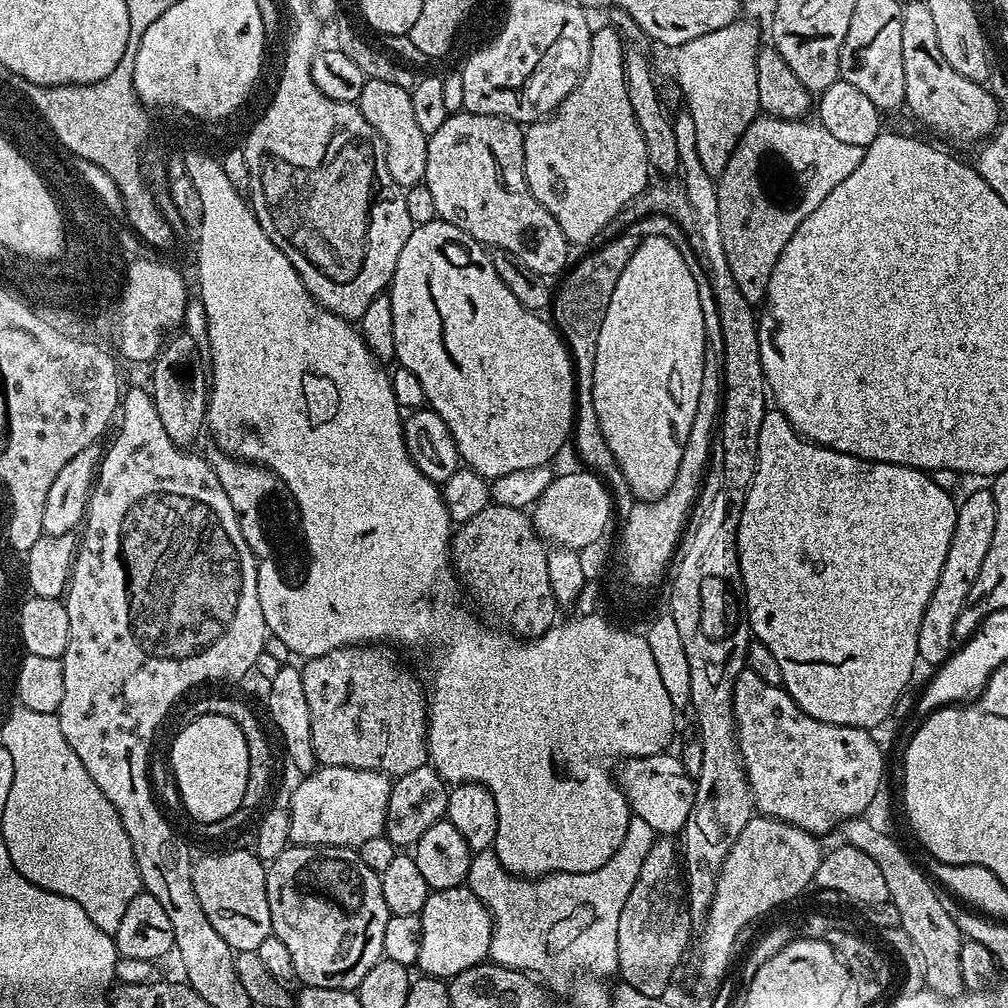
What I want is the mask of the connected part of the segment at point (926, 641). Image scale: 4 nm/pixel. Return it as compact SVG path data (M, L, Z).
M987 487L959 501L954 538L950 538L950 550L946 550L946 562L942 562L942 574L938 574L938 586L934 586L934 594L930 594L930 602L926 602L922 622L918 626L916 654L923 663L925 660L931 666L939 666L954 651L954 622L958 622L958 614L962 614L968 602L970 586L974 586L978 570L982 570L982 562L986 562L986 550L990 550L990 542L994 538L995 517L996 503Z

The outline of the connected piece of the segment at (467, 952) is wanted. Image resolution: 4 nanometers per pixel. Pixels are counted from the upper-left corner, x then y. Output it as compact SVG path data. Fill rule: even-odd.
M467 886L429 891L426 906L422 906L419 917L422 922L422 950L418 968L423 975L451 978L488 960L492 915Z

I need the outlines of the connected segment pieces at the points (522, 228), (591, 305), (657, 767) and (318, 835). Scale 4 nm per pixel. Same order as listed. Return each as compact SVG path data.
M463 110L451 113L446 122L442 122L442 126L438 126L438 130L434 130L434 134L428 137L422 183L434 197L434 210L439 219L485 246L501 248L514 254L514 258L526 262L530 270L552 278L556 271L559 273L569 263L570 245L556 219L536 201L528 188L524 177L524 133L525 129L517 121L501 116L474 114Z
M620 234L614 236L609 244L604 244L597 252L582 257L576 265L573 263L563 273L564 281L560 285L558 283L555 285L550 305L551 323L560 333L564 347L568 349L568 355L572 357L574 423L570 440L573 445L576 443L576 452L580 455L581 462L584 463L581 465L584 466L593 466L597 460L608 460L608 452L604 452L604 444L600 444L598 414L594 414L594 402L592 401L594 354L598 350L596 324L600 324L600 312L606 312L604 300L608 300L608 292L614 292L612 280L616 280L616 268L620 268L620 264L624 264L624 256L632 252L631 237L623 237Z
M679 755L633 756L623 761L624 769L618 772L620 791L628 799L632 816L642 818L656 834L679 834L684 831L686 818L696 797L696 781L682 766Z
M320 766L311 775L305 775L286 801L290 818L290 841L293 845L311 844L330 848L359 849L362 842L384 835L384 823L388 820L388 803L392 780L382 772L371 772L346 766Z

